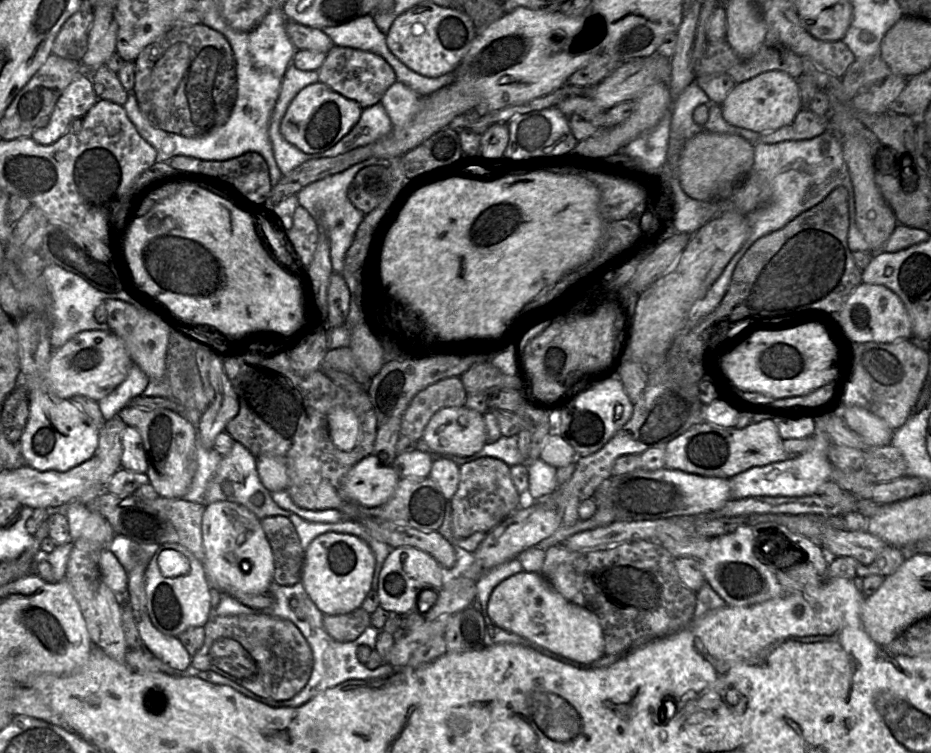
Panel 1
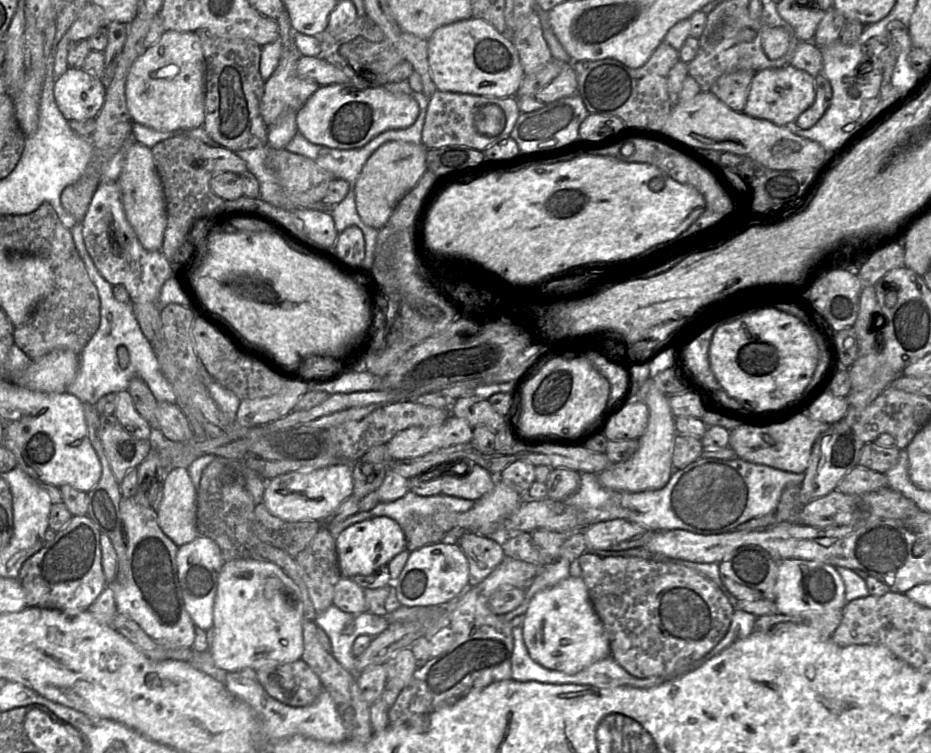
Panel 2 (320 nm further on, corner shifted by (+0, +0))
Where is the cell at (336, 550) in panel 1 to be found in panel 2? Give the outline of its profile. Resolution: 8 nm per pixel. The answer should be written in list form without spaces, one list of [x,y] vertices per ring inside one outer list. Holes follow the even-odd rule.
[[[386,516],[373,517],[350,525],[336,538],[338,564],[342,577],[370,575],[406,550],[406,538],[401,526]]]

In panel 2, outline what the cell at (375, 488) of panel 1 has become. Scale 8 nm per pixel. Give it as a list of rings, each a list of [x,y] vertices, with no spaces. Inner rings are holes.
[[[351,464],[292,471],[266,482],[263,503],[272,515],[285,521],[323,521],[353,495],[353,489]]]

